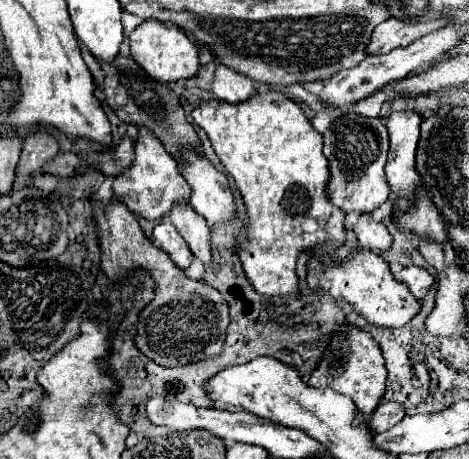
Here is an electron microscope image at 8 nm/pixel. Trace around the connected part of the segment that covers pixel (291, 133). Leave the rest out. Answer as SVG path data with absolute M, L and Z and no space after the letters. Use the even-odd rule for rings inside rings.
M266 91L264 95L258 95L258 93L256 93L256 95L252 95L250 99L240 101L240 103L226 103L226 101L216 101L216 99L212 99L212 101L206 101L204 107L194 109L194 111L192 111L192 119L196 121L196 125L200 125L200 127L206 131L206 135L208 135L208 139L210 139L216 155L220 157L224 169L234 177L236 187L238 187L238 191L240 191L240 195L242 195L242 199L244 199L244 203L246 203L246 209L248 209L250 219L248 219L248 225L242 229L242 233L240 233L240 237L238 237L238 241L240 241L240 253L238 253L238 255L240 255L240 261L242 261L242 265L244 265L246 277L248 277L250 283L256 287L256 291L262 293L262 295L268 295L268 297L272 297L272 295L296 295L296 291L298 291L298 275L296 275L296 257L298 257L298 253L304 251L304 249L312 249L312 247L316 247L316 245L324 243L324 241L338 241L338 243L344 241L344 225L342 225L344 213L342 213L340 209L336 209L336 207L328 201L328 197L324 195L324 191L326 191L326 181L328 181L328 161L326 161L326 157L324 157L324 153L322 153L322 135L312 129L312 125L310 125L310 121L306 119L304 111L302 111L292 99L288 99L286 95L282 95L282 93L278 93L278 91ZM310 221L314 221L318 227L316 227L316 229L308 229L306 223L310 223Z

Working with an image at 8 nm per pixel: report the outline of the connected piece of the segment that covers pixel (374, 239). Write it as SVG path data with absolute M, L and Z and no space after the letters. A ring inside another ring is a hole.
M360 215L354 233L362 247L368 247L376 253L384 253L392 247L392 235L388 233L388 229L382 223L374 221L370 215Z

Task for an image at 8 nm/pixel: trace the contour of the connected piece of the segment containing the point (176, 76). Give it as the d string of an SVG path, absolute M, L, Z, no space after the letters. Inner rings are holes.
M148 19L128 35L128 41L130 41L130 55L154 81L172 83L180 79L190 79L200 69L198 47L188 37L184 37L184 33L174 25Z

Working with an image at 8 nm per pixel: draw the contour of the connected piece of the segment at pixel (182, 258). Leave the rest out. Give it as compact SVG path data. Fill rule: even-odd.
M162 221L154 227L154 235L152 235L154 241L158 241L162 245L162 249L168 253L168 257L174 261L176 267L180 269L186 269L190 267L192 263L192 253L186 245L186 241L180 237L180 233L176 231L176 227L168 221Z

